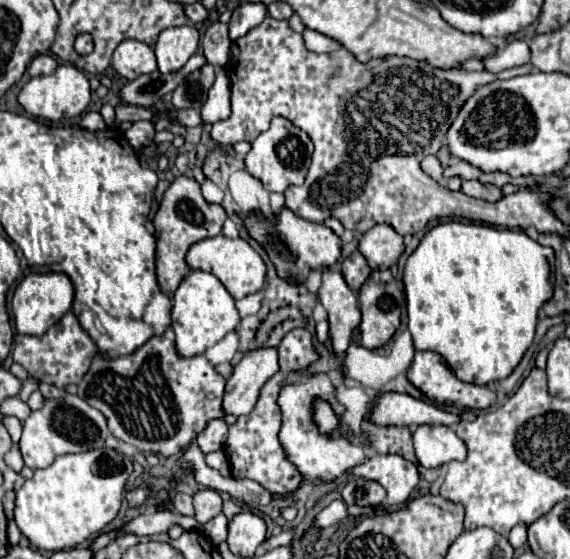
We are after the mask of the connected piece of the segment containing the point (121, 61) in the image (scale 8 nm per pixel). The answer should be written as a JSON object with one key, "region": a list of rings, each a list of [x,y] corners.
{"region":[[[123,40],[113,52],[113,68],[127,80],[133,80],[141,72],[157,70],[153,50],[137,40]]]}

